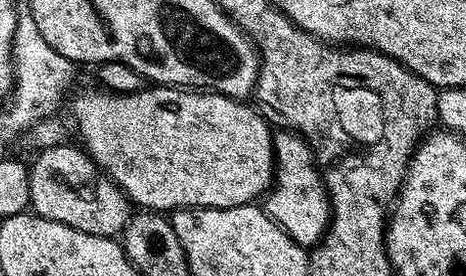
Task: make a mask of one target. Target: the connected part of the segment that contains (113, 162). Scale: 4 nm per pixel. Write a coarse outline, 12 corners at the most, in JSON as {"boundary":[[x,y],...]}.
{"boundary":[[148,86],[72,100],[137,209],[233,208],[274,179],[251,103]]}

